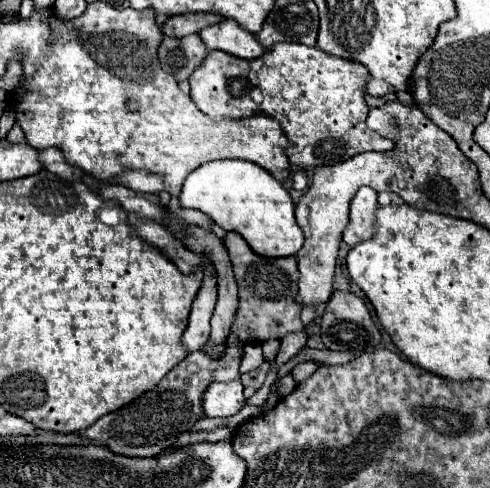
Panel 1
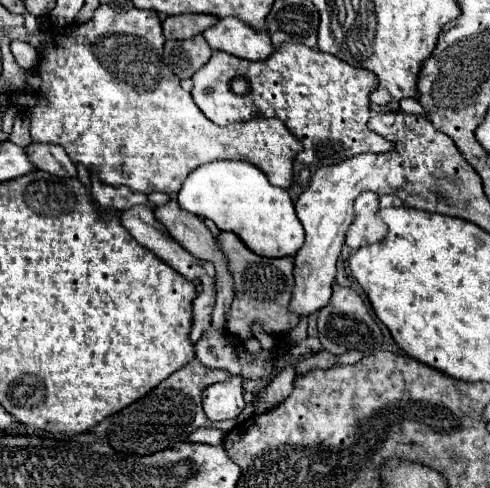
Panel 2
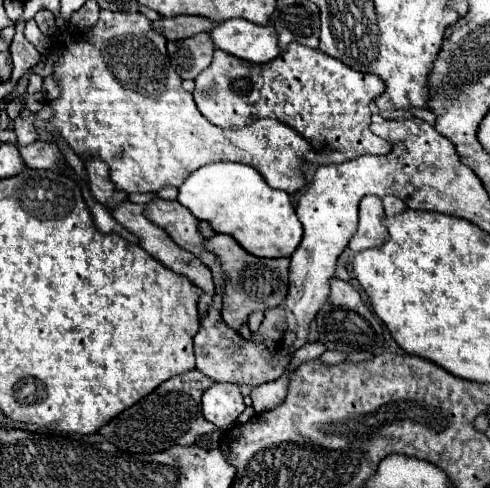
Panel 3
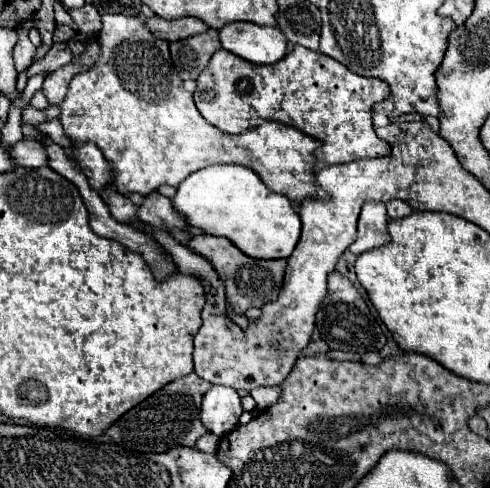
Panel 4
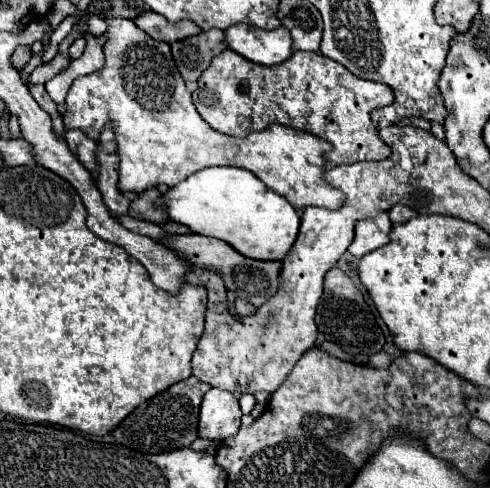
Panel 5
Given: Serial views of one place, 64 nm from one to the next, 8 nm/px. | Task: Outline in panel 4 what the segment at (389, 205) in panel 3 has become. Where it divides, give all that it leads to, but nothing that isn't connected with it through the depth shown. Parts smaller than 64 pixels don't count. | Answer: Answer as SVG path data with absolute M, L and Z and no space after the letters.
M390 200L386 204L386 208L388 208L390 218L406 218L408 214L412 214L412 208L408 204L404 204L402 200Z

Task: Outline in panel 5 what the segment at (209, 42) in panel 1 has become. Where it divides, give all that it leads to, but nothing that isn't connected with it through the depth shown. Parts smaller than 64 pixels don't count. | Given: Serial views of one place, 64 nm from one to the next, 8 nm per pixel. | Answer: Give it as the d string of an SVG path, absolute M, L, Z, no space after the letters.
M236 24L226 30L226 42L230 50L262 66L274 66L292 56L292 36L284 26L268 32L250 24Z

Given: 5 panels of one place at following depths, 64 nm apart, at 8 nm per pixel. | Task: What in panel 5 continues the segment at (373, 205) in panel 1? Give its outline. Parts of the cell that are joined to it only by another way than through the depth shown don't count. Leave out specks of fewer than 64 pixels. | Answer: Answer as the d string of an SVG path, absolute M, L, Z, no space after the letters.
M382 212L376 218L366 218L366 220L356 222L354 240L348 248L348 252L356 258L362 258L364 254L378 250L380 246L388 244L390 230L392 230L392 222L388 218L388 212Z

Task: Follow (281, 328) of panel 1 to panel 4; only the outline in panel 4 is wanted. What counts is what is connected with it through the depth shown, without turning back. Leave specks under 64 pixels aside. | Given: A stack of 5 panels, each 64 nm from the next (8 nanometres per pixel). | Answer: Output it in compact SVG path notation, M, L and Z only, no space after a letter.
M208 234L192 236L186 246L192 252L206 258L214 266L214 270L220 274L220 278L226 286L228 306L236 314L244 314L252 306L258 308L258 306L264 306L266 302L278 298L280 288L282 288L282 280L284 280L286 260L256 260L256 258L242 254L228 238L216 238L216 236L208 236Z

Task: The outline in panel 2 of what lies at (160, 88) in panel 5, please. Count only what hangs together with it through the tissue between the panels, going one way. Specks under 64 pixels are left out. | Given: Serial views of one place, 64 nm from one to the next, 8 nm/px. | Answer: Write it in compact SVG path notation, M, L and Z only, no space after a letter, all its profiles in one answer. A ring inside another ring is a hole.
M98 6L96 12L94 12L94 18L86 24L72 24L72 28L68 30L54 30L54 32L40 32L40 38L44 40L42 48L40 48L40 62L36 64L38 66L38 74L42 78L42 86L40 90L36 92L36 98L38 98L38 106L34 106L30 112L32 112L32 126L30 126L30 134L34 138L34 142L42 142L42 144L60 144L64 146L64 150L68 152L70 160L72 162L78 162L78 164L84 164L86 168L90 170L98 170L98 176L102 182L110 184L110 186L126 186L130 188L132 192L142 192L142 194L150 194L150 192L178 192L182 182L186 180L186 176L196 170L198 166L202 164L208 164L208 162L214 162L214 160L244 160L244 162L250 162L254 164L256 168L260 168L270 184L274 186L280 186L284 190L288 190L292 184L294 184L294 158L296 154L302 150L300 146L300 140L296 142L296 138L290 136L290 130L278 120L278 118L264 118L264 116L258 116L258 118L252 118L248 122L238 122L238 124L230 124L230 126L216 126L214 122L210 122L202 112L200 108L194 104L190 92L182 90L180 86L180 78L170 72L164 62L162 62L162 50L164 50L164 34L162 34L162 26L160 26L160 20L154 16L154 12L150 10L126 10L126 12L116 12L108 6ZM62 34L68 44L56 44L60 42L56 36Z

